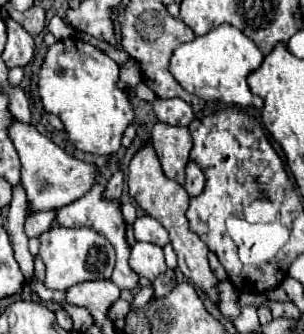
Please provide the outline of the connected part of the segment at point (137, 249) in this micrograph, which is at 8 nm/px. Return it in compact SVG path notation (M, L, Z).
M135 243L131 247L129 265L137 275L147 277L149 281L153 281L157 275L167 271L167 265L163 259L163 249L159 245L151 245L151 243Z

